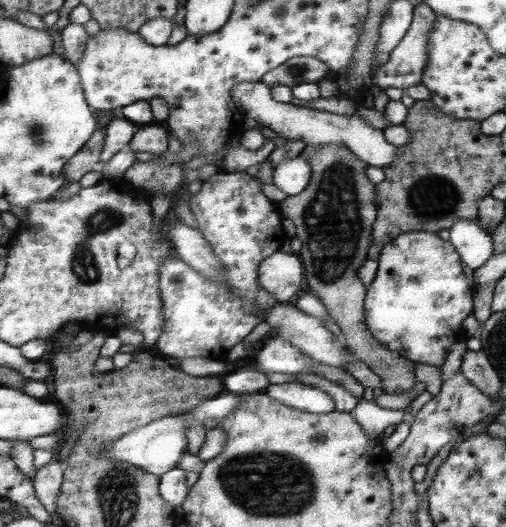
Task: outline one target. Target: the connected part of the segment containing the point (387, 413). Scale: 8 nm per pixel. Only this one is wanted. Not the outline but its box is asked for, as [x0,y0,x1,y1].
[351,398,407,439]

